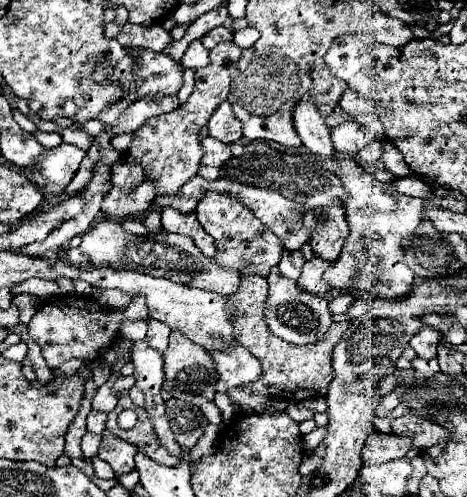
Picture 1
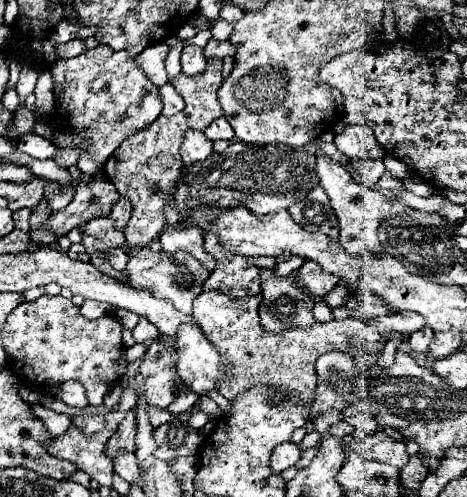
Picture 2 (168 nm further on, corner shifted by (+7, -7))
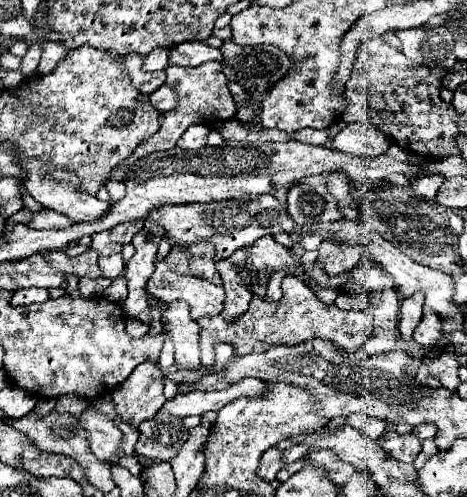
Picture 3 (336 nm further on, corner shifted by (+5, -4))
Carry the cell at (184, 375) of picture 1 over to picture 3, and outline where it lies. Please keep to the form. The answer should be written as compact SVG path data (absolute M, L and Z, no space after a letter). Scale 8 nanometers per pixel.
M150 361L138 365L138 369L122 381L120 389L112 393L112 399L116 403L116 413L132 427L152 419L166 403L160 367Z

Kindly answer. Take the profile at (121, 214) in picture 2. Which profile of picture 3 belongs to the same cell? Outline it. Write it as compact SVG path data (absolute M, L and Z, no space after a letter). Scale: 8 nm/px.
M126 221L126 223L122 223L122 225L116 225L114 229L112 229L112 241L114 243L130 243L130 239L132 239L132 235L138 231L138 229L142 229L140 227L140 223L142 221Z

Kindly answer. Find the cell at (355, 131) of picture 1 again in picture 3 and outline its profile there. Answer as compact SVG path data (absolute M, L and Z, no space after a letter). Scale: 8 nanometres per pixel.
M350 123L332 139L332 145L342 153L372 159L386 153L390 139L372 123Z

